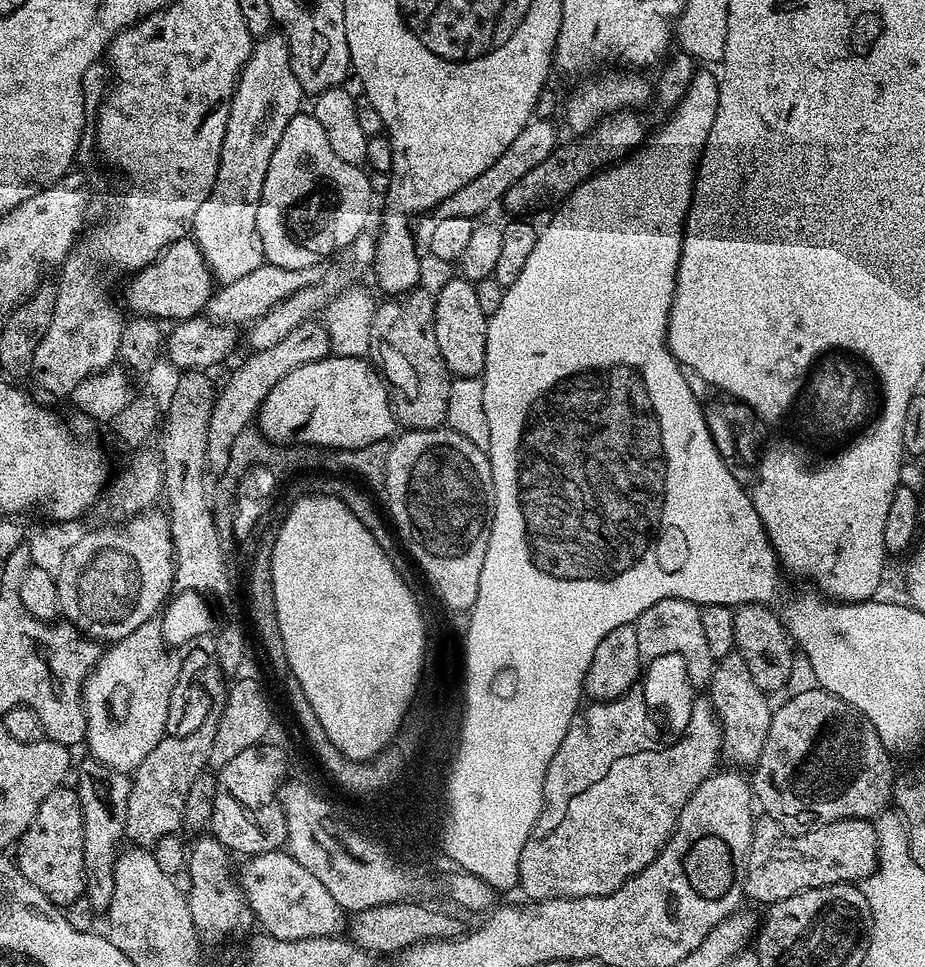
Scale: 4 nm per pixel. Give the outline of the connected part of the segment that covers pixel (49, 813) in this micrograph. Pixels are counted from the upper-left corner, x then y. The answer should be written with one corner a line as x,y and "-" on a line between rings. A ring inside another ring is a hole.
61,786
56,788
44,799
42,806
38,806
34,818
26,826
23,834
14,845
14,859
20,873
30,882
34,882
34,886
38,886
38,890
42,890
42,894
46,894
50,898
50,902
65,906
84,896
80,803
76,797
75,787

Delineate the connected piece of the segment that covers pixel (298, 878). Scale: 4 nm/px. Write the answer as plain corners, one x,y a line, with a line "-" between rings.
287,851
263,852
247,857
243,863
238,868
238,883
253,917
264,923
263,931
267,935
279,940
301,940
334,936
341,931
342,910
330,898
330,890

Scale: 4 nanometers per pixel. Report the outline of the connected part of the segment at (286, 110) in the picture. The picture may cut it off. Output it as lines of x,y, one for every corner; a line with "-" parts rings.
269,34
261,36
253,43
252,53
250,58
244,64
240,75
236,77
236,89
232,95
230,102
230,114
226,118
226,134
222,138
222,154
218,162
218,174
214,178
214,186
210,190
210,194
206,198
206,202
202,202
202,207
198,209
198,214
194,214
194,222
190,233
191,239
196,241
197,246
202,250
202,254
208,263
208,269
211,270
213,277
221,285
229,284
230,282
238,282
238,278
242,278
246,274
251,274
253,270
258,270
260,264
265,263
264,251
262,250
262,238
258,238
258,202
262,194
262,186
266,182
266,170
270,170
270,158
274,154
274,146
278,146
279,139
282,138
282,130
286,130
286,126
290,123
290,118
294,118
296,113
301,111
302,93
300,91
300,83
298,78
294,78
294,70
292,69
292,55
288,49
288,42
280,34

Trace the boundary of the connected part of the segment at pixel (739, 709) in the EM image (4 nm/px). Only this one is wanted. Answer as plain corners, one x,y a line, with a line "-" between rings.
734,650
726,658
715,661
712,679
708,681
706,691
712,701
712,710
720,721
723,759
728,759
732,766
755,766
762,754
762,746
766,746
766,734
770,734
774,708
773,705
768,705
769,697
750,675
746,658
742,658
740,653

